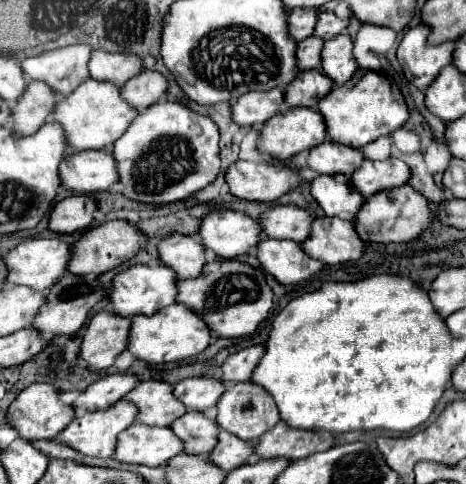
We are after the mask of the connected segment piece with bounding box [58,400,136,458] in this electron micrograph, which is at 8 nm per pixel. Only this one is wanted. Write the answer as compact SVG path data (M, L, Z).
M120 400L112 408L108 408L106 412L80 412L70 422L72 426L68 426L58 436L58 442L64 442L64 444L80 450L82 454L88 454L88 456L108 458L108 456L114 456L114 452L116 452L118 434L124 432L128 426L132 426L134 420L136 420L136 406L132 406L132 402L128 402L128 400Z

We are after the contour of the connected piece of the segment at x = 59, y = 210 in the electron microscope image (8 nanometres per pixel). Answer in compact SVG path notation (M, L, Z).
M68 196L60 200L50 212L48 230L60 234L74 234L76 230L84 230L92 224L92 212L96 210L96 202L92 196Z

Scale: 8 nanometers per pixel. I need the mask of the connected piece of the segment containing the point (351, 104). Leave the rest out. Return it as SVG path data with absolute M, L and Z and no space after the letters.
M370 70L360 72L360 76L344 86L334 86L330 94L318 102L318 112L324 118L326 134L332 142L356 148L362 148L380 136L388 136L408 120L408 108L402 94L392 90L382 74Z

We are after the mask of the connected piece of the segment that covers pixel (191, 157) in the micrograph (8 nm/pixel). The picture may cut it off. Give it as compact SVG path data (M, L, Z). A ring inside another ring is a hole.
M160 100L152 104L150 108L136 114L136 118L132 120L132 126L128 126L128 130L114 142L112 156L116 160L118 178L124 186L122 190L124 198L144 202L144 204L156 204L156 206L186 200L194 192L206 188L220 172L218 128L210 118L192 112L180 102Z

